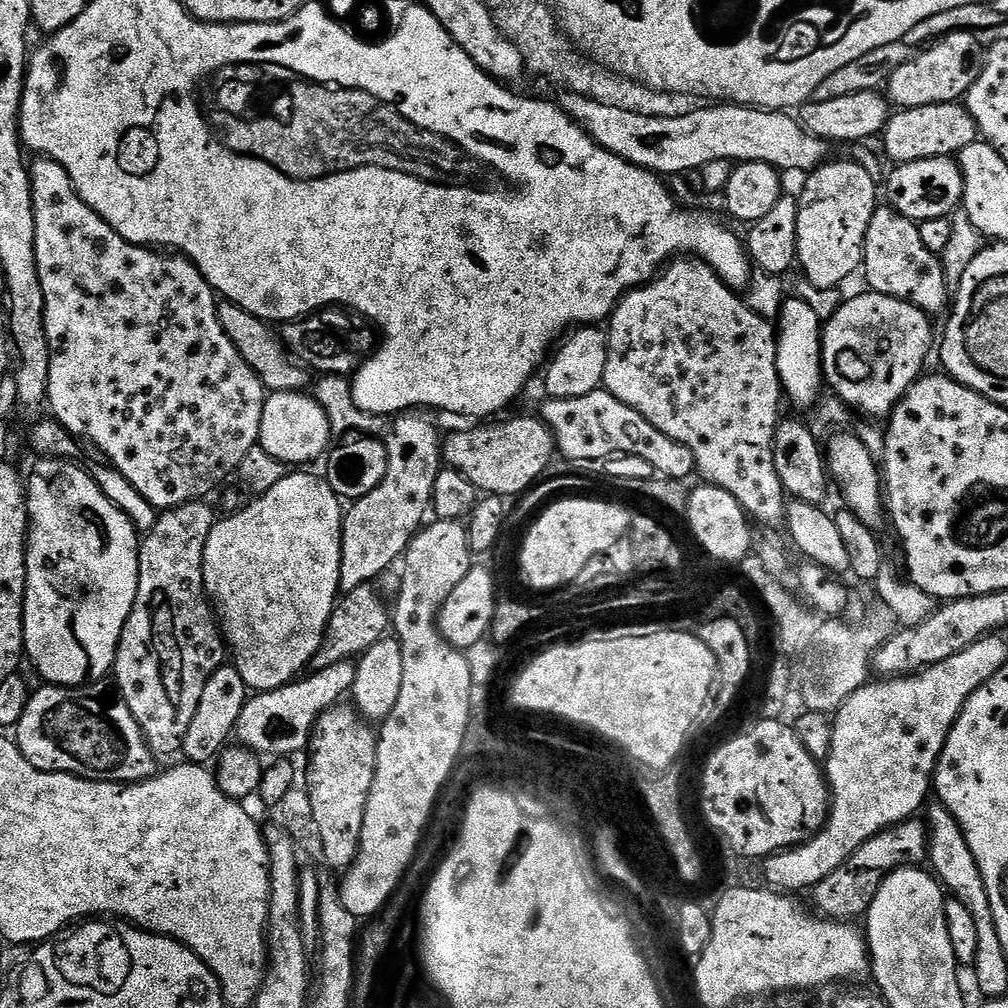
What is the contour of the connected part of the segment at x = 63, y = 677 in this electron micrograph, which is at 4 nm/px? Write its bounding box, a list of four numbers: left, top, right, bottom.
[24,458,140,688]

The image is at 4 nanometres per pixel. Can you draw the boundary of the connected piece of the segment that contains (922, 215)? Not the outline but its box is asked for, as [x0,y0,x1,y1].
[887,156,964,222]

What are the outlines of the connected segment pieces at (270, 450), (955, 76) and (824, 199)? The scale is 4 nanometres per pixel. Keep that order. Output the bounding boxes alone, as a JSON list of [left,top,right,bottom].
[[259,392,332,466],[886,32,982,110],[796,160,876,290]]

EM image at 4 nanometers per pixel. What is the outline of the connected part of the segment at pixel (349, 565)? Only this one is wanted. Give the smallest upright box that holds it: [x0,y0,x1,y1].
[340,410,442,592]

